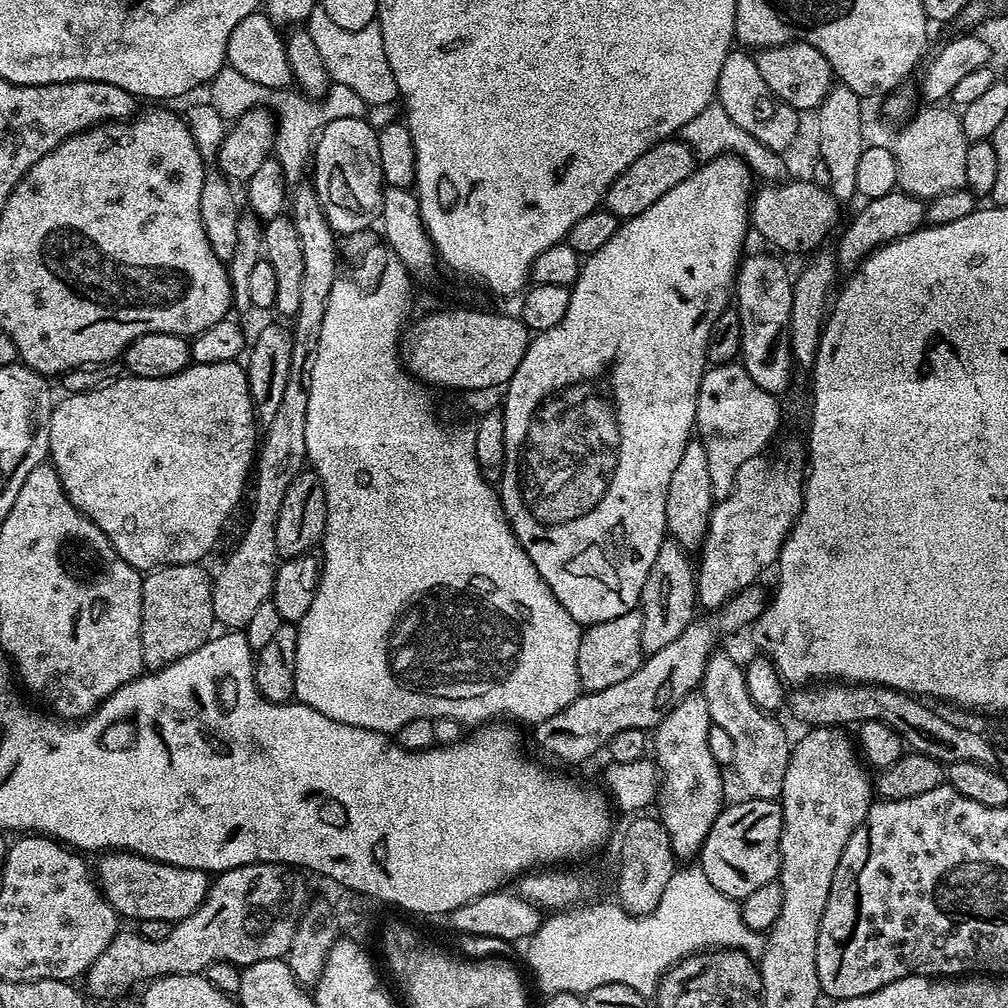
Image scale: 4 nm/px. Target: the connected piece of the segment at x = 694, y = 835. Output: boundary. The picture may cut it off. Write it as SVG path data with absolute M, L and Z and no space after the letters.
M703 695L687 696L654 729L654 763L658 769L658 819L670 838L672 853L680 862L699 857L706 834L726 807L721 765L710 754L708 729L713 726Z

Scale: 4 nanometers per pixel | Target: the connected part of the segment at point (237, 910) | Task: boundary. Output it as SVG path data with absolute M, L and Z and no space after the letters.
M243 864L237 868L231 868L219 873L209 883L208 893L202 902L202 906L198 906L198 910L194 910L194 914L190 914L190 918L175 921L172 926L172 932L166 938L148 940L136 930L132 930L132 932L127 932L127 930L117 932L116 937L110 942L110 946L106 946L106 950L102 950L102 954L98 954L98 958L88 968L86 973L86 981L88 980L88 985L86 985L87 991L97 998L117 998L116 996L122 995L123 992L130 991L135 984L140 986L145 982L159 980L162 976L195 976L204 973L208 967L217 962L247 966L259 960L279 960L287 957L290 950L290 942L294 942L294 930L298 930L298 922L304 916L304 909L309 907L310 904L310 900L308 900L308 884L299 875L303 876L295 867L287 864Z

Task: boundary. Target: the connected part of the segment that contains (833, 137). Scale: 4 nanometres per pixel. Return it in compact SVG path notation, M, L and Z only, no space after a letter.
M837 83L832 91L816 109L819 117L819 145L821 146L820 159L826 162L826 170L830 173L828 191L841 202L847 202L856 196L858 186L857 171L858 158L862 158L866 147L864 140L864 108L862 97L854 94L846 85Z

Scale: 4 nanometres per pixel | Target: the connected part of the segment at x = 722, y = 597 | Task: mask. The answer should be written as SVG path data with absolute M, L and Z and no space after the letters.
M792 440L780 456L772 461L763 455L750 458L738 466L730 494L717 499L708 516L704 542L698 549L699 562L695 565L696 598L699 607L715 610L743 588L751 588L764 571L780 559L780 550L792 523L804 509L806 483L806 448Z

